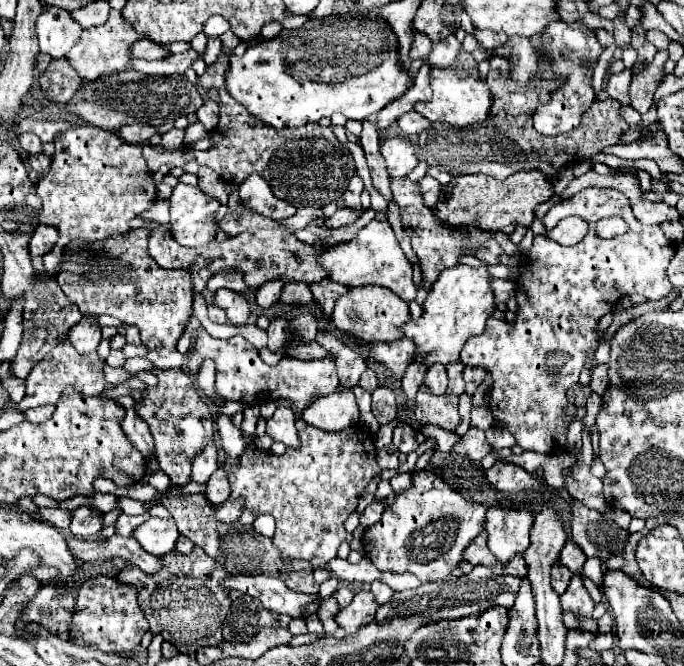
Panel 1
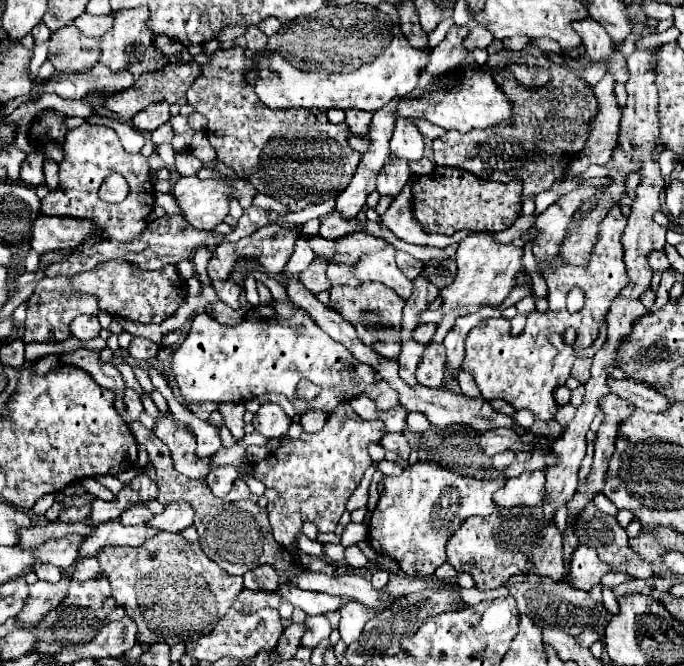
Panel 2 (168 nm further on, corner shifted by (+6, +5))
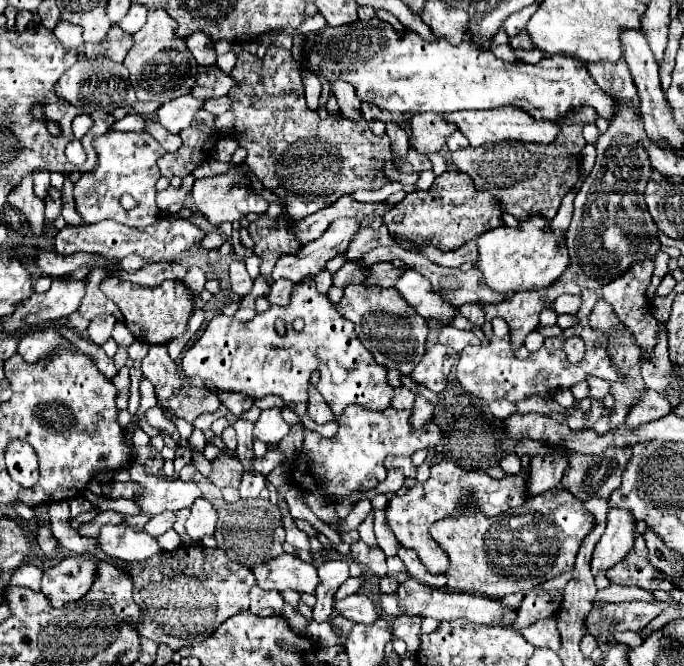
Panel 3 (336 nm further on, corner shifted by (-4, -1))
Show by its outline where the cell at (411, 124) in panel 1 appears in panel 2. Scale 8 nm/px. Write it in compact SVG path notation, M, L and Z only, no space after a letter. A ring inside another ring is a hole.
M418 120L416 124L418 124L420 132L422 132L422 134L424 134L428 140L436 140L436 138L442 138L442 136L446 134L446 130L444 130L444 128L440 128L440 126L434 126L432 122L424 122L424 120Z

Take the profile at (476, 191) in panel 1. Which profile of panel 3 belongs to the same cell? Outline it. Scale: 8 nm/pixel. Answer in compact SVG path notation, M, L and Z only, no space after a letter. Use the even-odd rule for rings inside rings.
M452 170L436 176L434 184L426 192L410 192L398 202L386 216L384 224L394 234L396 242L410 250L408 242L432 244L440 250L456 250L462 244L474 240L486 230L494 230L504 224L504 208L486 190L476 190L468 174Z

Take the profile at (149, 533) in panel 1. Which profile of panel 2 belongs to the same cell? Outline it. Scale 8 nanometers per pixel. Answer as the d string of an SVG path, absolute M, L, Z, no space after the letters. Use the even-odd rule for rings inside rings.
M178 500L172 502L164 514L154 516L154 520L148 522L148 526L158 528L158 530L166 530L166 532L182 532L184 528L194 524L194 508L186 502L186 500Z

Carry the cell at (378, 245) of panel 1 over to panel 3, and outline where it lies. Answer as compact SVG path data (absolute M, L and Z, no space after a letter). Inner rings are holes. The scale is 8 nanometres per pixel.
M406 272L398 278L394 288L402 294L402 298L424 318L442 318L442 322L450 322L454 318L454 306L446 304L438 292L432 290L430 282L418 272Z

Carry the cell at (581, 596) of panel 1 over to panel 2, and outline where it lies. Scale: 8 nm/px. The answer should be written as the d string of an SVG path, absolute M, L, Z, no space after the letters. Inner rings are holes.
M578 546L572 562L570 562L570 574L568 574L568 582L574 588L580 588L584 592L588 592L594 584L600 584L600 578L610 572L608 564L604 564L598 556L594 548L588 546Z

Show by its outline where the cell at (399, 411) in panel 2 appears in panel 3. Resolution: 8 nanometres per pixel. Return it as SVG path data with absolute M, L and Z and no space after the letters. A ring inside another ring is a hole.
M418 396L414 402L414 408L412 408L410 426L414 430L422 430L428 422L432 422L432 418L434 418L434 408L430 406L430 402L426 402L422 396Z

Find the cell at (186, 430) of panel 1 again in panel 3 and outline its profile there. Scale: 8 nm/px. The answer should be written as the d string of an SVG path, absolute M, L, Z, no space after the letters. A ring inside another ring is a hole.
M216 456L212 460L212 470L208 474L208 480L218 488L226 488L226 486L238 488L242 474L244 474L244 468L236 458L232 458L232 456Z

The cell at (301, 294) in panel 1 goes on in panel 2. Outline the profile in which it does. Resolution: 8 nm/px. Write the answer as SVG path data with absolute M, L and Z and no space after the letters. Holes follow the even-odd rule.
M314 258L314 262L310 264L310 268L300 276L300 280L304 282L304 286L318 294L322 290L330 290L330 284L328 284L328 278L326 278L326 268L328 268L328 262L324 258Z

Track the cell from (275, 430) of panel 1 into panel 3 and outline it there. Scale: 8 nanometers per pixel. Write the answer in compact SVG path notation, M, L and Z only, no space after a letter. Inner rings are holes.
M268 408L262 410L258 422L254 424L254 436L262 442L280 442L290 434L290 424L284 422L280 408Z

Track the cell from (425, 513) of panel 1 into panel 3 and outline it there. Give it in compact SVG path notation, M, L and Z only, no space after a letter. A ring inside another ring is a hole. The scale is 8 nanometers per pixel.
M440 462L440 464L432 466L432 474L426 482L418 482L404 496L394 496L388 502L386 522L388 522L388 526L392 526L392 532L394 532L396 540L404 548L414 550L418 554L420 562L426 566L426 570L430 574L434 574L434 576L446 574L446 570L450 568L450 558L440 548L440 544L436 544L432 540L432 536L428 532L432 522L454 516L454 514L458 516L466 508L480 510L484 516L498 516L506 510L522 506L526 502L526 498L524 498L524 494L526 494L526 474L528 474L528 470L520 472L520 474L514 474L510 478L494 480L486 472L464 470L464 468L460 468L452 462Z

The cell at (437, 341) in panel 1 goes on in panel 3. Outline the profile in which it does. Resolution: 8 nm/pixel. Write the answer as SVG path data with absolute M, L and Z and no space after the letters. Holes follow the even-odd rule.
M530 218L528 222L520 222L520 228L500 226L476 238L478 260L476 268L482 272L480 284L508 294L522 290L542 290L548 288L568 266L568 250L566 246L556 246L550 220L546 218Z

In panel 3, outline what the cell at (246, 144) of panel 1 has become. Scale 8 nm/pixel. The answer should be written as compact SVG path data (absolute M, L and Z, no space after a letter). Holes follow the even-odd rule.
M270 46L270 52L264 60L248 52L242 52L230 76L238 82L228 92L228 98L232 102L230 110L234 112L234 138L238 146L248 150L244 164L258 176L258 180L264 184L266 190L272 190L276 196L280 196L286 202L286 212L292 214L294 220L302 220L330 206L334 200L342 198L344 194L356 192L358 188L378 190L382 184L386 184L386 178L382 174L384 160L392 160L398 166L398 170L404 170L407 173L419 174L432 170L431 161L428 158L422 158L422 154L410 154L406 164L402 166L402 158L390 152L388 136L386 134L374 136L368 130L366 120L350 122L348 118L334 120L332 116L322 120L316 112L310 112L304 100L304 86L302 82L296 82L296 80L302 80L302 70L290 50Z

